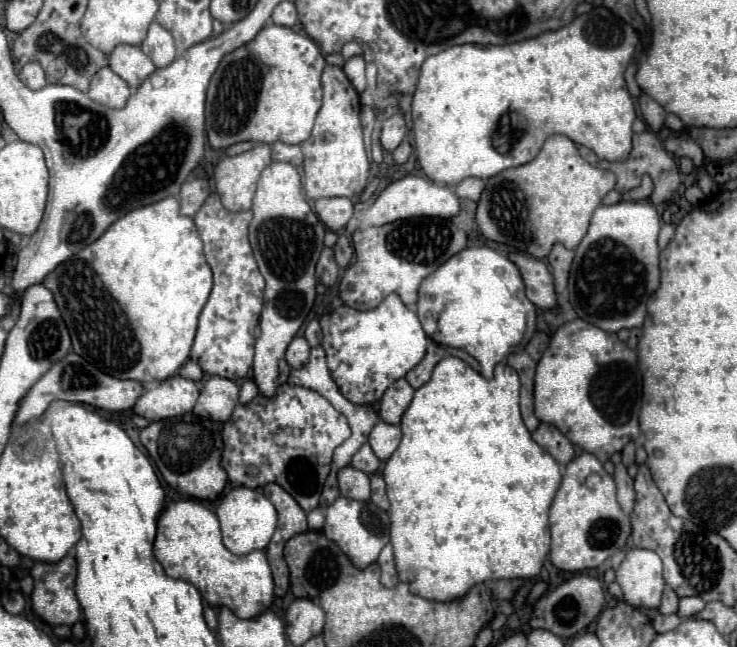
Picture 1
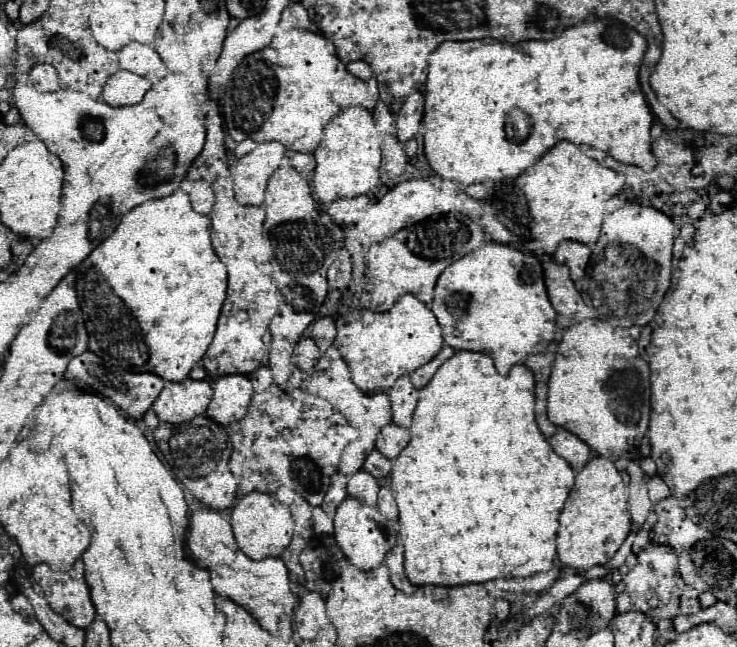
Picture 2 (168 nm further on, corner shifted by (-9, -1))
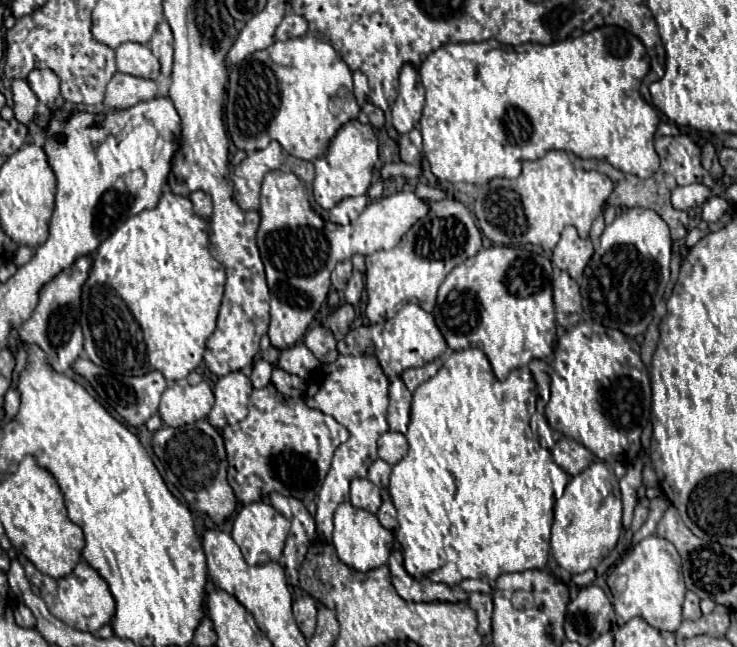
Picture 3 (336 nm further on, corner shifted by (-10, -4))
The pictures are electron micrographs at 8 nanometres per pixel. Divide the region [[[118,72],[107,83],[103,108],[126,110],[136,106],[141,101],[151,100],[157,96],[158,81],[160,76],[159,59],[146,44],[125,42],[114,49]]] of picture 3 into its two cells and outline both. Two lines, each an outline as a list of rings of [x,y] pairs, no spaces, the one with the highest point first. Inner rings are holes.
[[[125,42],[114,49],[118,72],[158,81],[160,76],[159,59],[146,44]]]
[[[117,72],[107,83],[103,108],[126,110],[157,96],[154,80]]]

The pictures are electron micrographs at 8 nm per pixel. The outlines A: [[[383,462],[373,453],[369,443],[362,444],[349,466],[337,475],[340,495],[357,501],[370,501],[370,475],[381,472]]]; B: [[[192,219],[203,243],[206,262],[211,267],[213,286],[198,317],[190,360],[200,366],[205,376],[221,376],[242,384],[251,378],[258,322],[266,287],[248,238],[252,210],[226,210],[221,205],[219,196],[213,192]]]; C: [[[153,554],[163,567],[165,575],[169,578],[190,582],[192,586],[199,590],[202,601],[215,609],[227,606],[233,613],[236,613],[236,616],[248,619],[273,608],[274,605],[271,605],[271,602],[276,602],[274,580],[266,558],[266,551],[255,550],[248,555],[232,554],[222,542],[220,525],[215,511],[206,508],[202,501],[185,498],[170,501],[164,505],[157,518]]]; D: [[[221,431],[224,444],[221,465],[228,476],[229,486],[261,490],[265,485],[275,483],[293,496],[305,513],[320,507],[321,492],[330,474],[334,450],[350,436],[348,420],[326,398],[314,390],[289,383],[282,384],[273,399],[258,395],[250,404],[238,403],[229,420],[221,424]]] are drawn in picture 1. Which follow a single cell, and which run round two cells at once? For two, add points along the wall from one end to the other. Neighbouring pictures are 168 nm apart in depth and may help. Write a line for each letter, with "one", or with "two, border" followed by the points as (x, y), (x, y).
A: two, border (349, 465), (359, 469), (369, 475)
B: one
C: one
D: one

